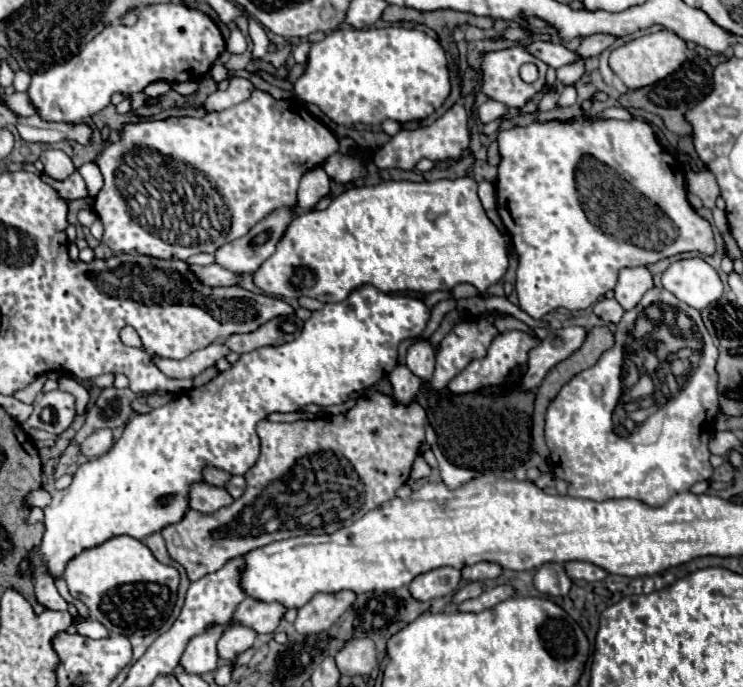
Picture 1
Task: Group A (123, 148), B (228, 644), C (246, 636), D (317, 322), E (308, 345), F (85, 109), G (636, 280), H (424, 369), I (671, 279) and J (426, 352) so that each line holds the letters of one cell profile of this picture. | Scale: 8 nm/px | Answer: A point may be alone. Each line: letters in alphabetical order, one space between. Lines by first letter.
A
B C
D E
F
G
H J
I

